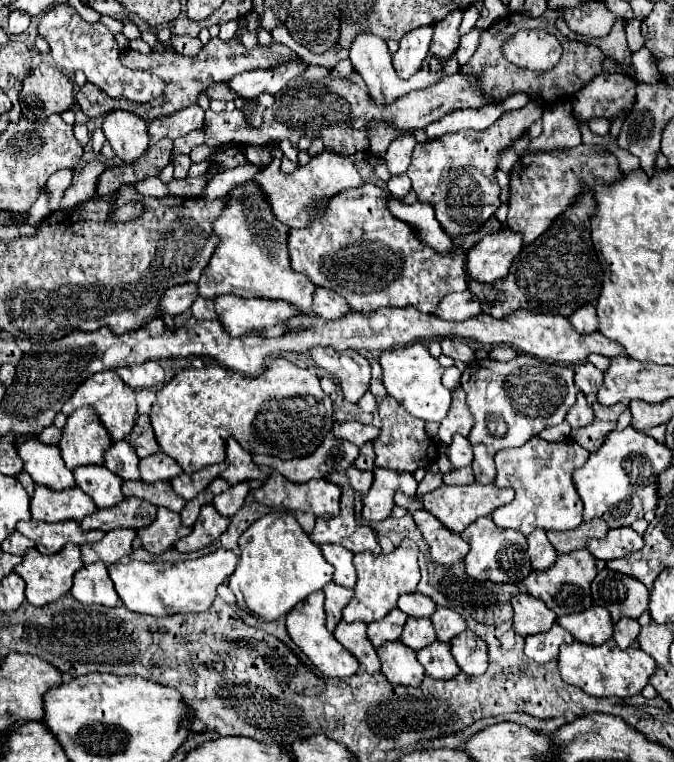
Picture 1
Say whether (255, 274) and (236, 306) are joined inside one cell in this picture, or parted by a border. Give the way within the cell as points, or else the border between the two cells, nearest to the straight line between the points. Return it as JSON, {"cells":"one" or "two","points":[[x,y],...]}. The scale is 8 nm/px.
{"cells":"two","points":[[213,300],[219,295],[232,293],[244,298],[284,301],[284,304],[289,304],[292,305],[292,308],[296,308],[297,313]]}

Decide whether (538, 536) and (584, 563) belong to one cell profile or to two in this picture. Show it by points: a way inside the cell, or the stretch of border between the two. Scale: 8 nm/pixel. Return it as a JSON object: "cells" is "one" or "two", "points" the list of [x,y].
{"cells":"two","points":[[532,572],[543,572],[547,569],[550,569],[555,564],[558,554]]}

